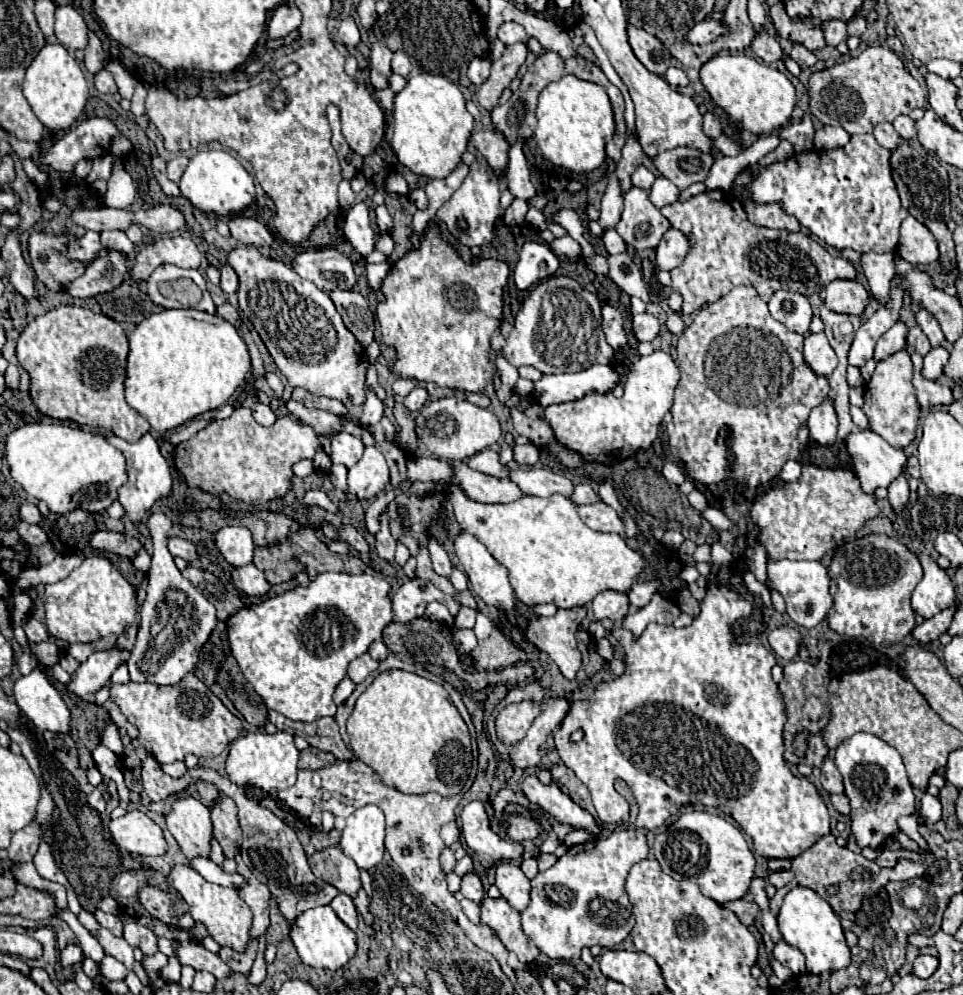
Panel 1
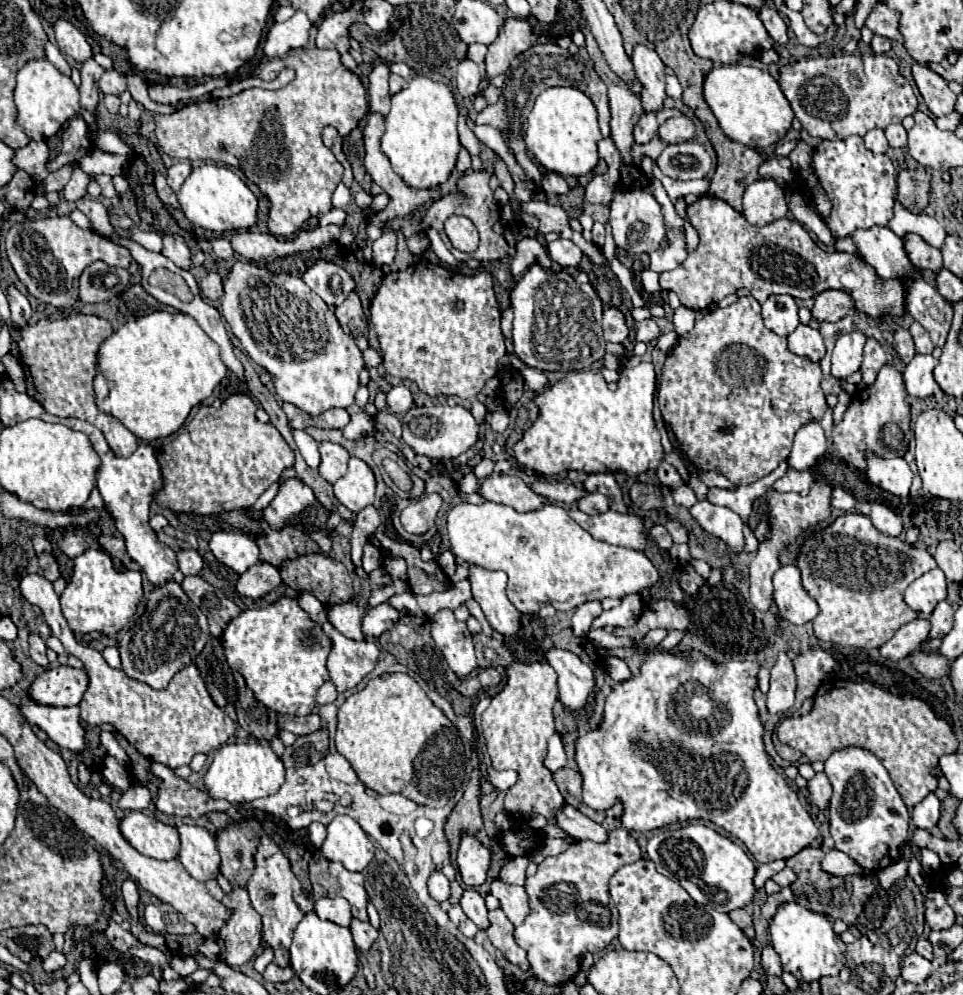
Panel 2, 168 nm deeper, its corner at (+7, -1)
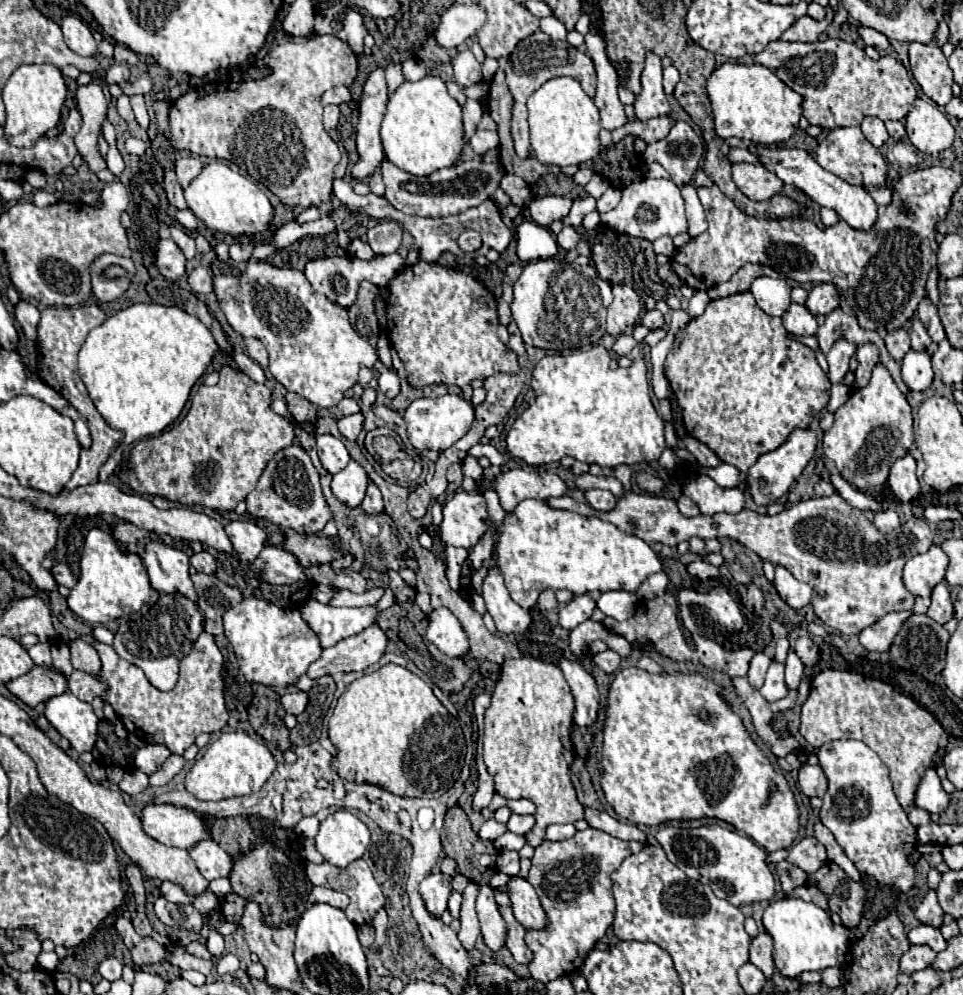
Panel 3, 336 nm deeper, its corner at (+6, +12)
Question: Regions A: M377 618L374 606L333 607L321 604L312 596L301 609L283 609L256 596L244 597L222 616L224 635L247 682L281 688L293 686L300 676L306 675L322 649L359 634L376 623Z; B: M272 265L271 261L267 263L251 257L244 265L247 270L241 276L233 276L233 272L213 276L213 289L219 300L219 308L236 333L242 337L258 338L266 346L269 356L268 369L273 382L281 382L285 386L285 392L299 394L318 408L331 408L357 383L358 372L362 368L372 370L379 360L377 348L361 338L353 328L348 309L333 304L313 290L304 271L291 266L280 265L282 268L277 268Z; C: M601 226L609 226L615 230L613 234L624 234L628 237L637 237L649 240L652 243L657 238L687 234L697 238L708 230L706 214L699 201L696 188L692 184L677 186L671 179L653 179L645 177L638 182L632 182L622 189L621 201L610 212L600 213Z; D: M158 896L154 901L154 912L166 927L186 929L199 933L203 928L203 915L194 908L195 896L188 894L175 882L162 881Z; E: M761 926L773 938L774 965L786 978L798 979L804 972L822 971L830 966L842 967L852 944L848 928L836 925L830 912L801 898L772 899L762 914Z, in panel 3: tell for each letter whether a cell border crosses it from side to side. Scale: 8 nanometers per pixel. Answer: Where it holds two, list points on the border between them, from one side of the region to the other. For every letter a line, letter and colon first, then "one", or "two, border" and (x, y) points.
A: two, border (300, 609), (300, 616), (316, 636), (318, 644), (322, 648)
B: one
C: two, border (680, 187), (688, 224), (687, 233)
D: two, border (158, 896), (174, 903), (191, 905)
E: one

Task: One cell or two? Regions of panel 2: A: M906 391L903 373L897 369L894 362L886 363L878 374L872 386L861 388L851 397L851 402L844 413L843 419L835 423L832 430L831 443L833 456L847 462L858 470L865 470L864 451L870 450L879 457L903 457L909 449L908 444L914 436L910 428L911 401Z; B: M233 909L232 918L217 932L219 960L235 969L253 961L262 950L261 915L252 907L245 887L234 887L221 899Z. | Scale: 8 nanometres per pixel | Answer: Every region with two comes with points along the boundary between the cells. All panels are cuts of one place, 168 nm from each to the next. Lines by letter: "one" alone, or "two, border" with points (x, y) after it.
A: one
B: one

